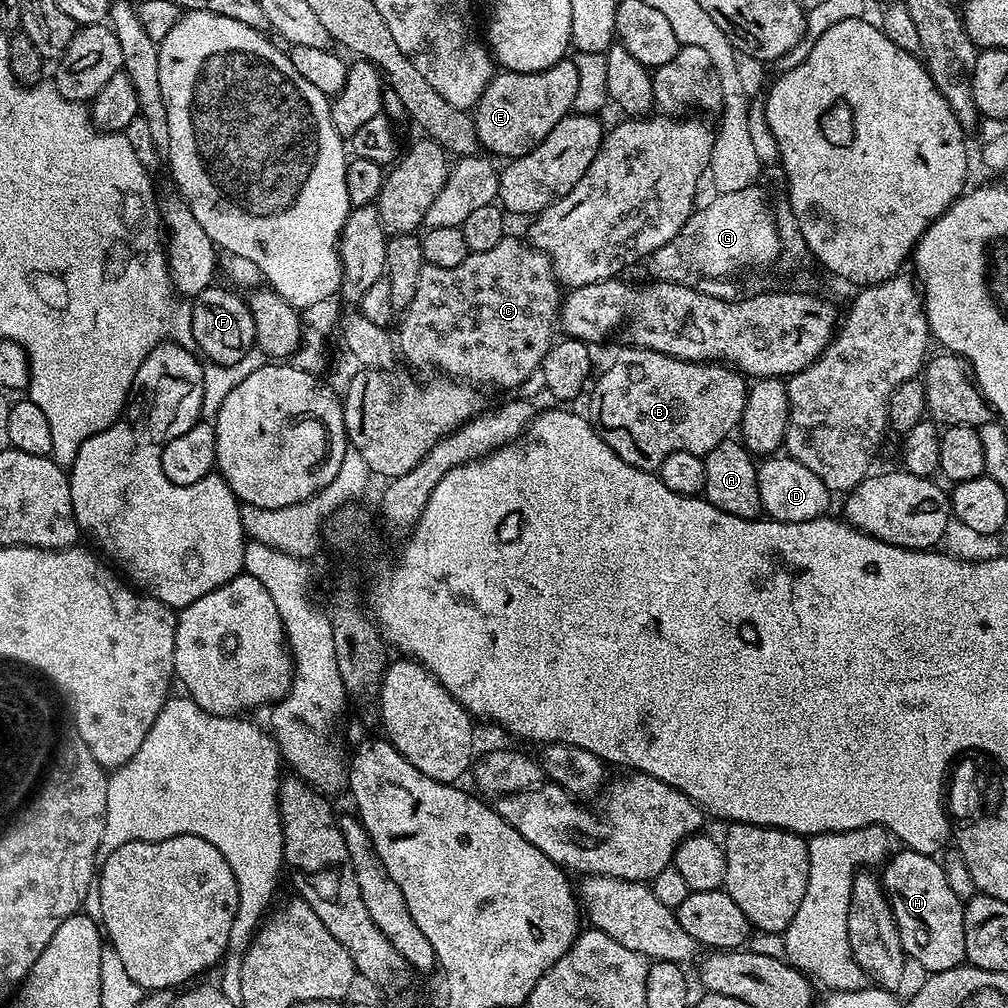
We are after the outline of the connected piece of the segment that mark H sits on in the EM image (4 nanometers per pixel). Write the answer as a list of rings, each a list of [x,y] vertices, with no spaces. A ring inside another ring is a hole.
[[[900,850],[895,856],[896,853],[883,865],[882,883],[892,902],[907,959],[917,960],[928,974],[961,967],[965,963],[966,938],[962,934],[965,901],[950,890],[943,863],[936,856],[911,850]]]

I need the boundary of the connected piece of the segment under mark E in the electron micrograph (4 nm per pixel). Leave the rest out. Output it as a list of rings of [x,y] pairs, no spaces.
[[[572,58],[562,59],[554,66],[537,72],[497,71],[474,106],[476,133],[481,149],[493,157],[503,158],[515,158],[534,150],[534,146],[538,146],[542,138],[546,138],[546,134],[550,134],[550,130],[554,130],[554,126],[558,126],[558,122],[562,122],[562,118],[573,111],[572,103],[581,91],[580,72]]]

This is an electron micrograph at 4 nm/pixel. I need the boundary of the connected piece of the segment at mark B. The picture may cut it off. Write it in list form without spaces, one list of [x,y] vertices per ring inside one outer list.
[[[627,347],[601,374],[600,381],[591,385],[592,401],[586,411],[593,428],[599,431],[606,446],[610,446],[622,462],[630,462],[630,466],[641,468],[643,472],[656,472],[670,454],[689,452],[704,456],[739,429],[750,384],[737,369],[723,362],[679,360],[649,348]]]

